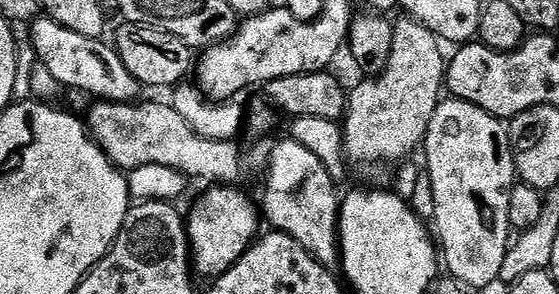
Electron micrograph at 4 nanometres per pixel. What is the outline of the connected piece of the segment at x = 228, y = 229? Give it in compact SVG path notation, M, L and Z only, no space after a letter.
M211 185L208 188L196 201L191 216L186 216L187 242L191 245L194 274L218 277L224 275L251 248L260 234L261 215L256 200L254 203L245 192L238 191L238 186Z

